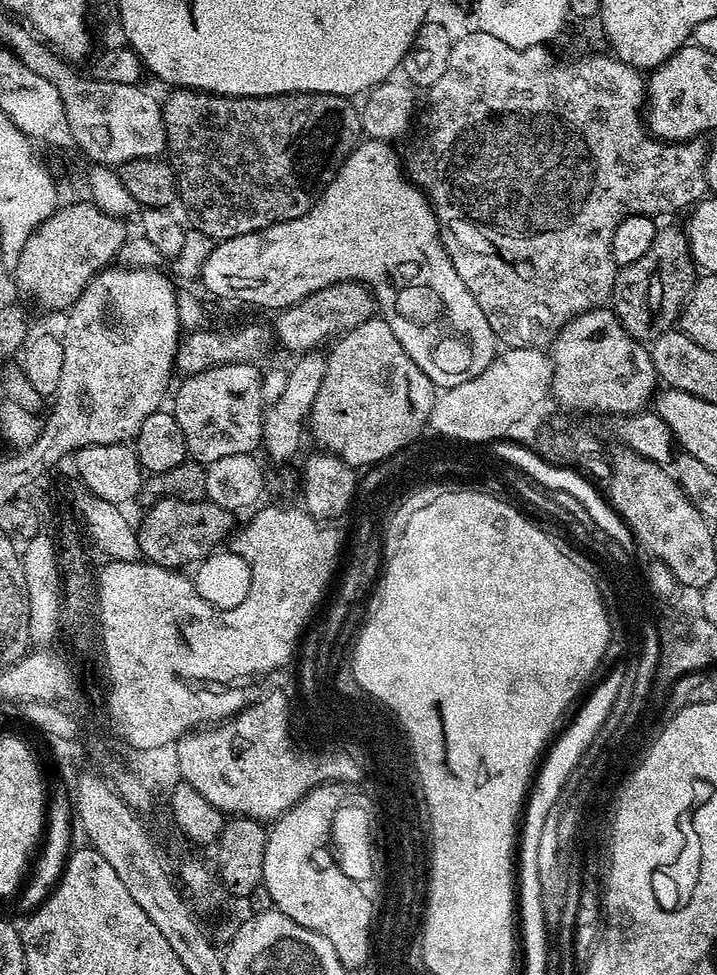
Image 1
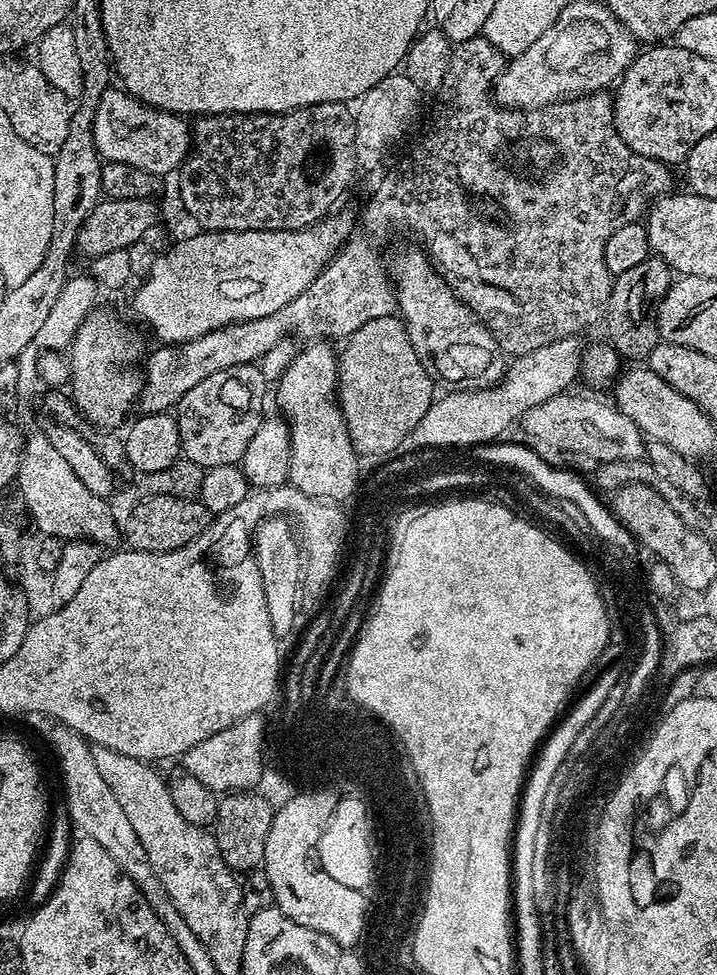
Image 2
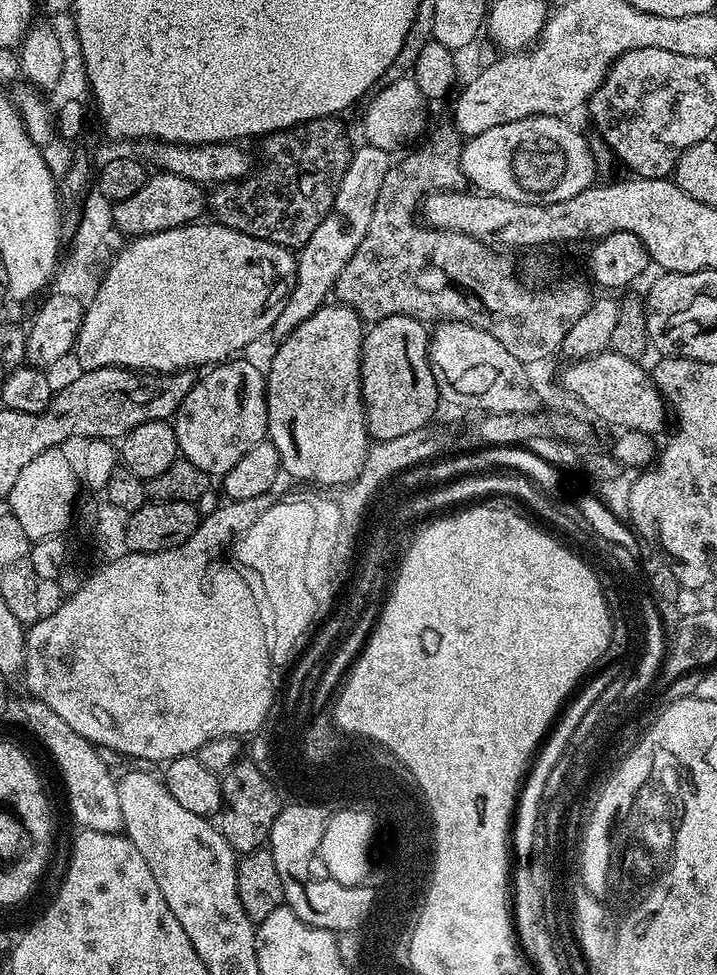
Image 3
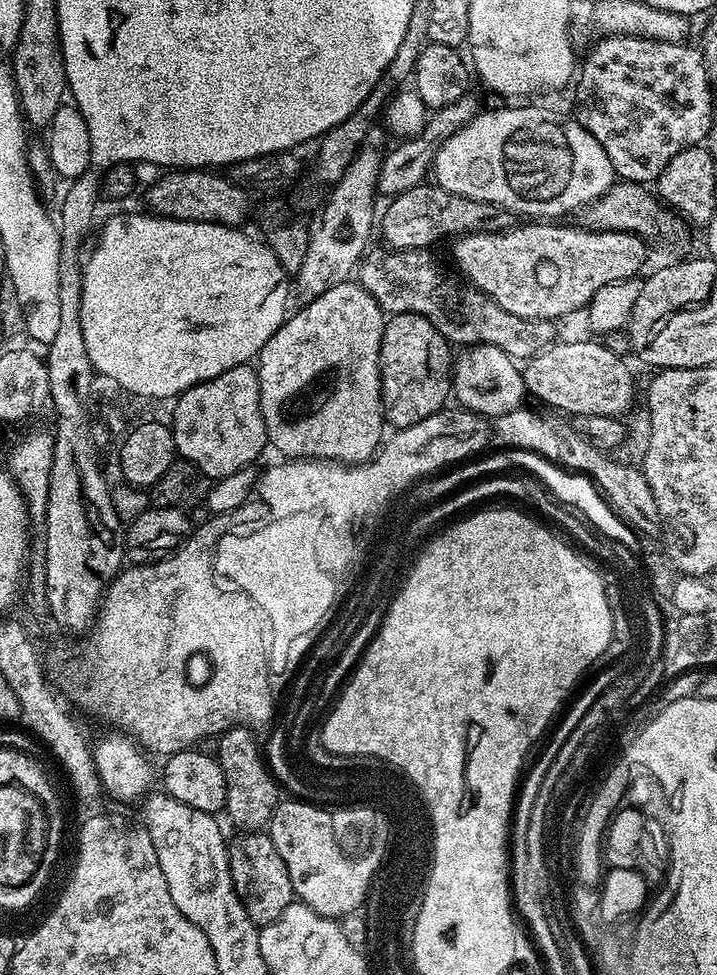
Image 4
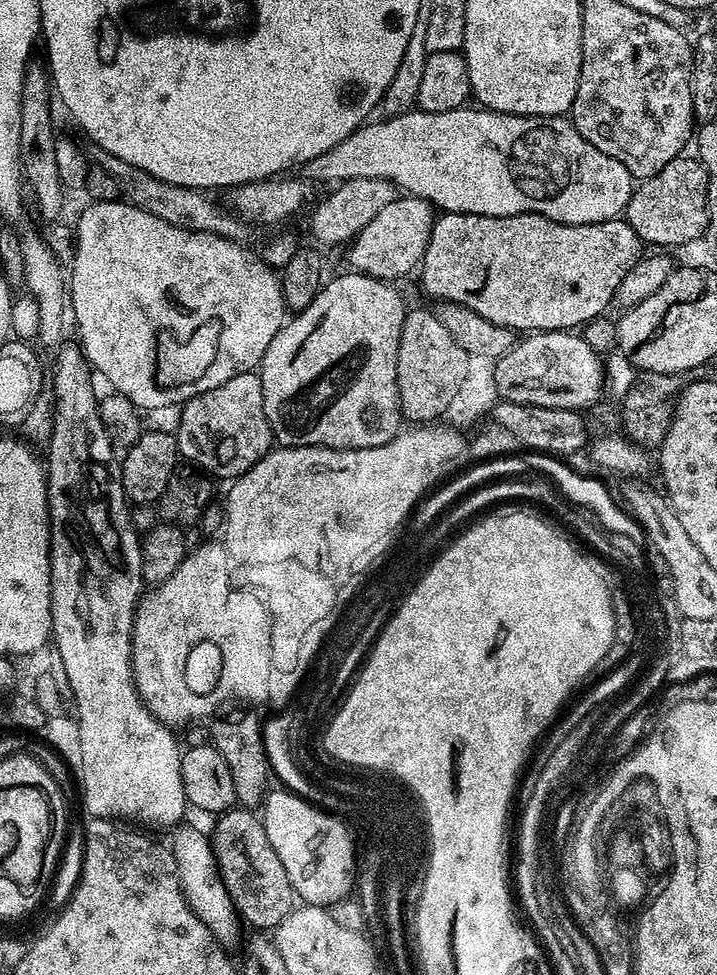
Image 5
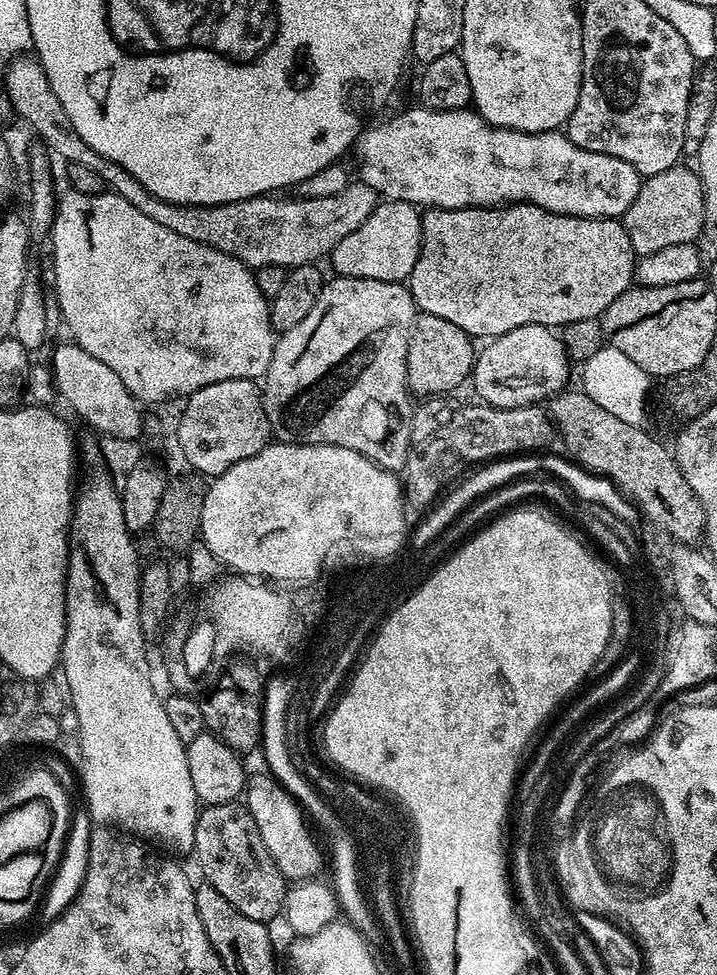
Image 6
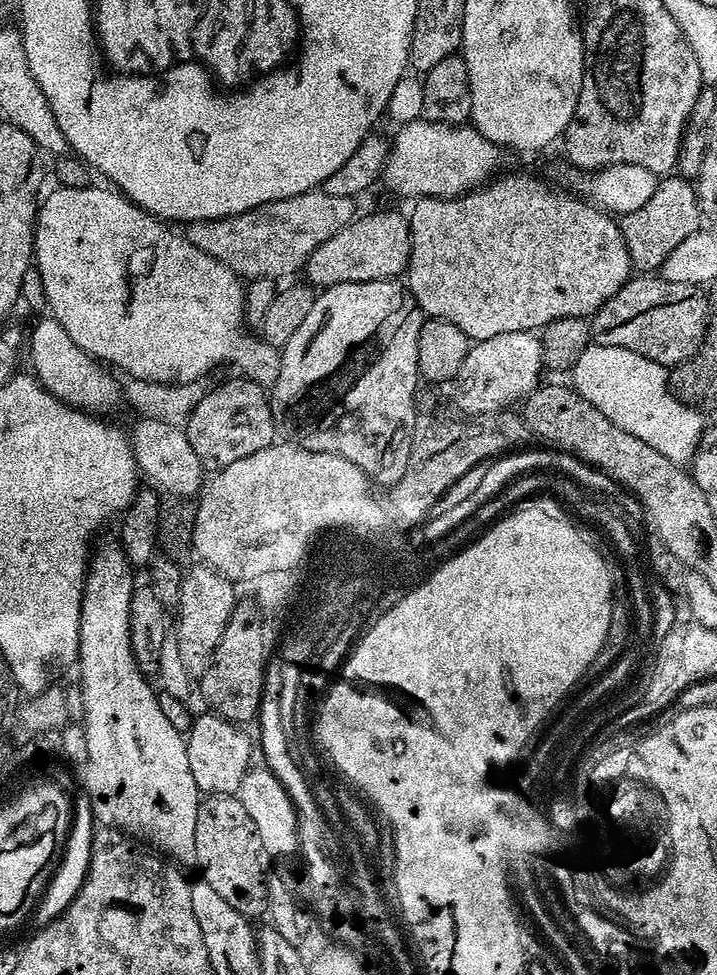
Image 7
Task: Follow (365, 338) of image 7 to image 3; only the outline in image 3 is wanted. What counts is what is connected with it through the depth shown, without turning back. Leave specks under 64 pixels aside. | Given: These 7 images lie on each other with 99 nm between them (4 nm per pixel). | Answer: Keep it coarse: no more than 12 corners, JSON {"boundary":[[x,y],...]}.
{"boundary":[[328,302],[275,345],[285,477],[345,486],[370,445],[360,315]]}

